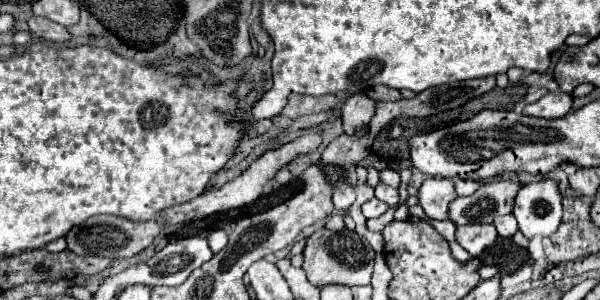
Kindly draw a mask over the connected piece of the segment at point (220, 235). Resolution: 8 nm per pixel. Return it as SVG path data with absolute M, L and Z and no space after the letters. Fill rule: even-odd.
M215 230L207 240L209 240L211 250L213 250L213 252L219 252L219 250L228 243L228 236L223 230Z

